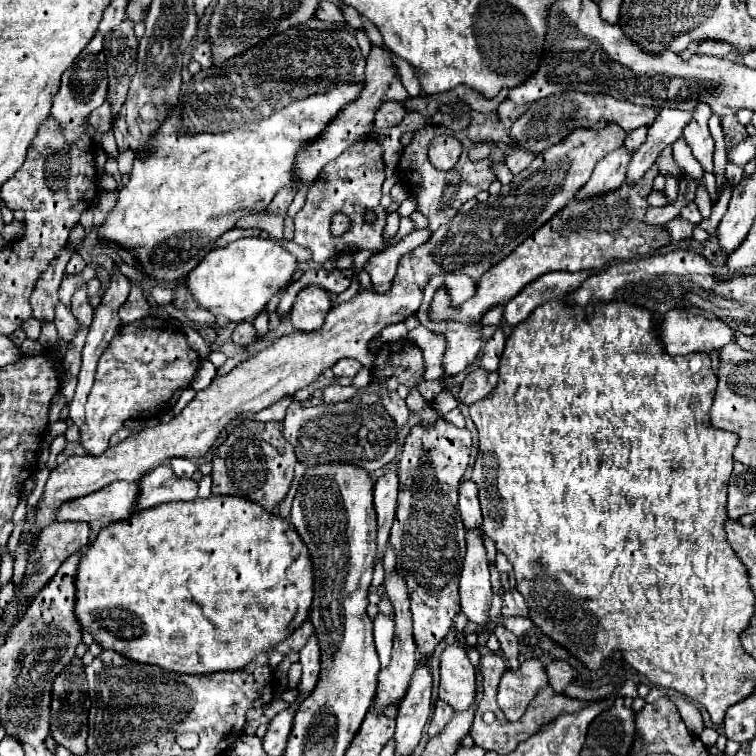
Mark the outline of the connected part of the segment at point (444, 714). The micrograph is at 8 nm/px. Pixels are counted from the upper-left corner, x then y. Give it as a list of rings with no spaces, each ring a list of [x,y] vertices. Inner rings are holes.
[[[436,700],[432,722],[428,726],[428,736],[430,738],[438,736],[446,728],[446,724],[452,720],[452,716],[454,716],[454,712],[450,710],[450,706],[446,706],[446,702],[442,702],[442,700]]]

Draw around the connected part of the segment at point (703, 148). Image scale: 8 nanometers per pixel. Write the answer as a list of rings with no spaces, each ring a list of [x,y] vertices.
[[[698,104],[690,124],[682,132],[682,138],[692,148],[692,154],[700,162],[704,172],[714,172],[714,138],[708,130],[710,114],[712,110],[706,104]]]

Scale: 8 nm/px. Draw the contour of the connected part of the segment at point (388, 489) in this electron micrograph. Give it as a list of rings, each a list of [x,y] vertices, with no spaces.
[[[388,470],[374,484],[374,508],[378,514],[378,550],[386,548],[392,522],[396,518],[396,500],[398,500],[398,474]]]

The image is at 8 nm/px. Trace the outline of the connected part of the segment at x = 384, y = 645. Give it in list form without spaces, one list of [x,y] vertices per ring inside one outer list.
[[[382,598],[378,608],[380,614],[374,618],[374,642],[376,642],[376,652],[380,656],[380,664],[382,668],[386,668],[390,662],[392,638],[394,638],[394,610],[388,598]]]

